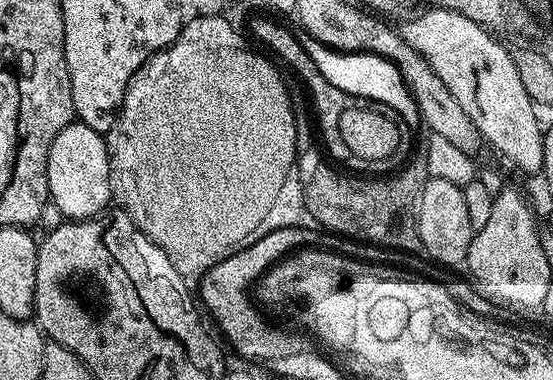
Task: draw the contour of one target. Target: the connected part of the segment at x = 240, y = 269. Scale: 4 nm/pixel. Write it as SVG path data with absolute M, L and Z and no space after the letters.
M297 226L272 230L263 238L258 238L257 242L253 242L253 246L249 246L245 250L237 250L237 254L225 258L225 262L217 262L217 266L213 266L198 281L198 299L205 312L205 307L207 307L208 314L215 319L215 324L219 327L220 332L218 335L222 337L225 344L225 339L227 339L226 347L228 349L231 347L237 355L244 356L247 360L268 362L271 358L279 358L279 344L275 344L275 340L279 340L279 336L275 336L276 325L262 316L264 313L257 307L252 293L250 296L247 291L250 288L252 291L253 285L262 277L263 273L284 259L289 250L318 245L315 244L319 240L318 234L320 235L316 229L303 229Z

